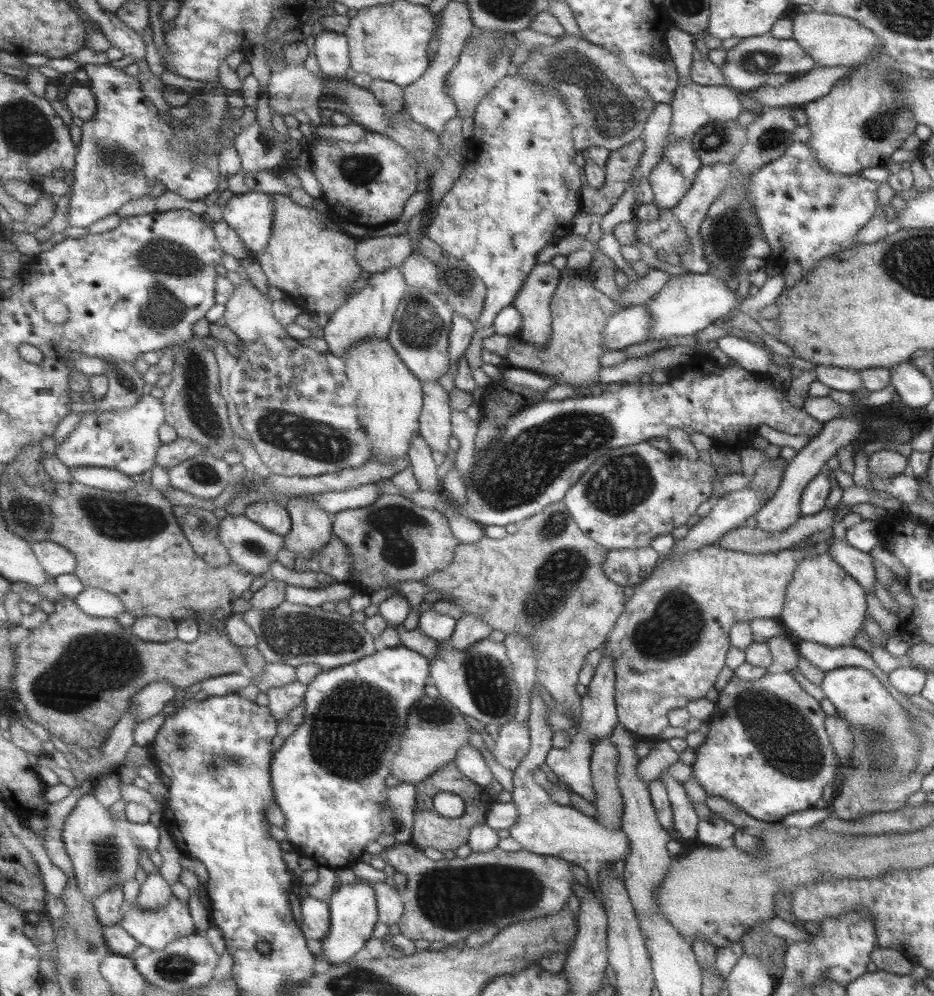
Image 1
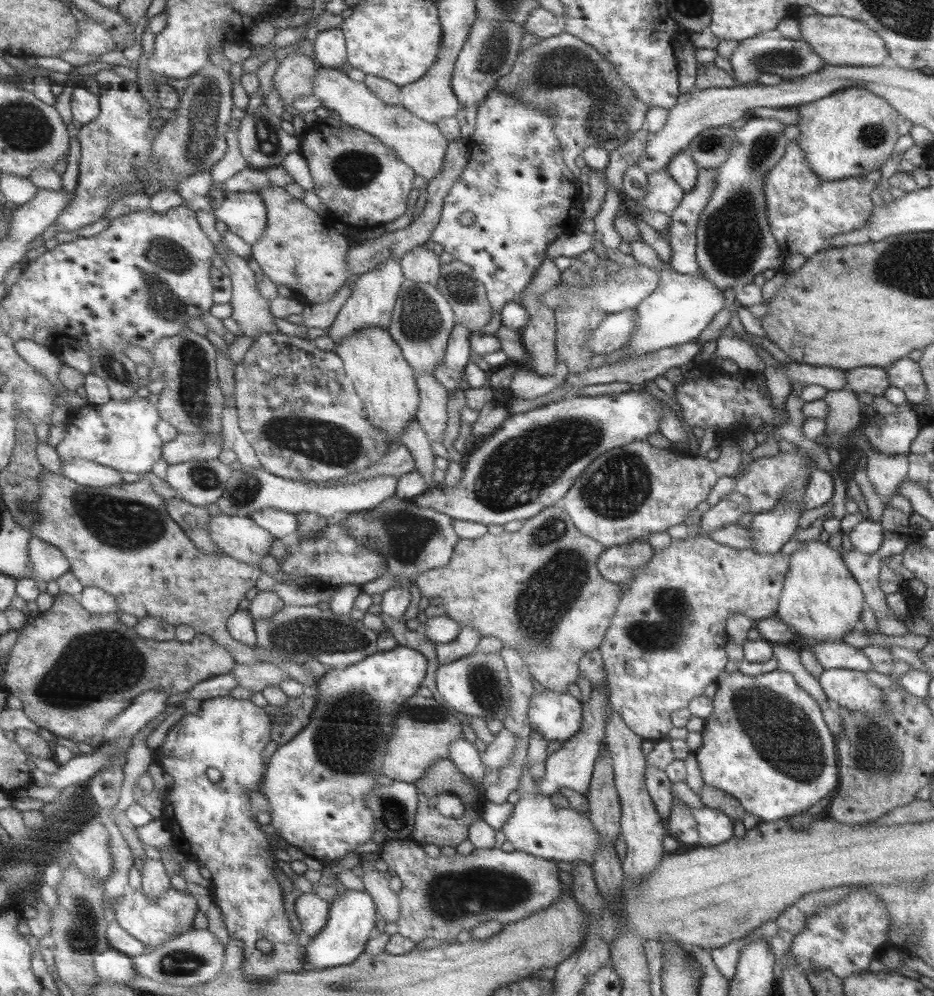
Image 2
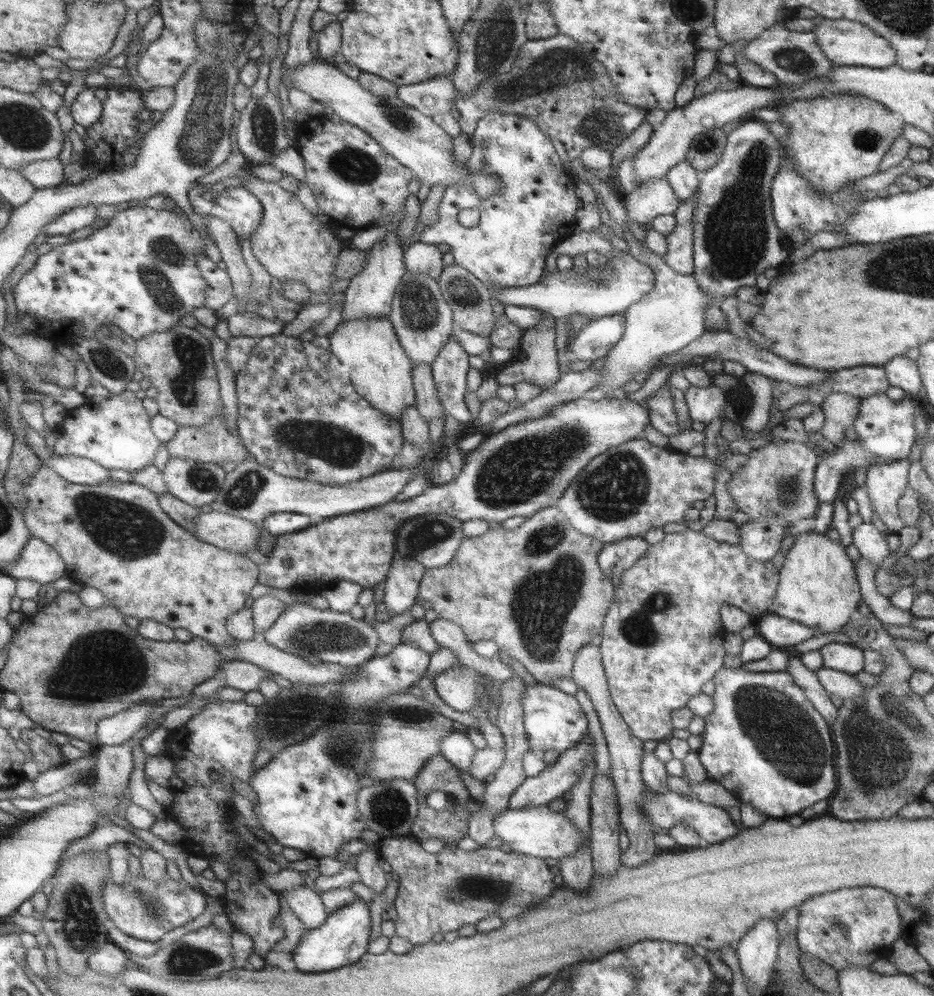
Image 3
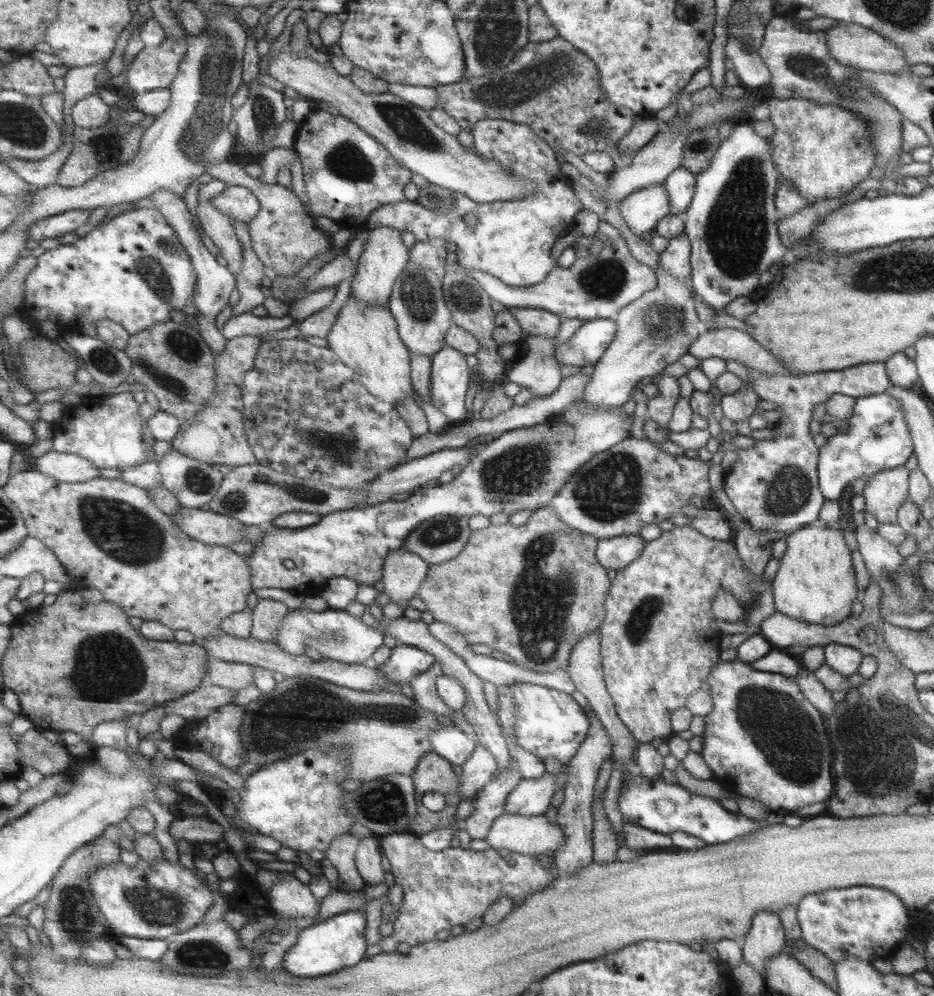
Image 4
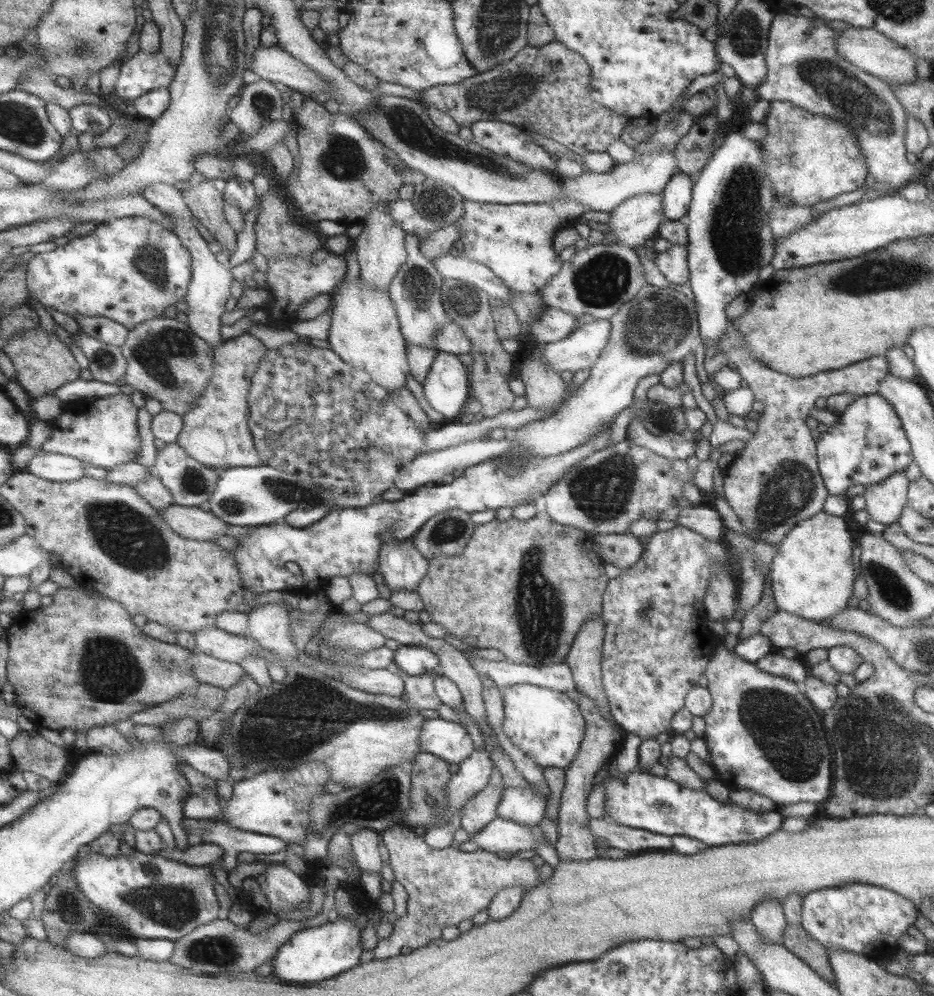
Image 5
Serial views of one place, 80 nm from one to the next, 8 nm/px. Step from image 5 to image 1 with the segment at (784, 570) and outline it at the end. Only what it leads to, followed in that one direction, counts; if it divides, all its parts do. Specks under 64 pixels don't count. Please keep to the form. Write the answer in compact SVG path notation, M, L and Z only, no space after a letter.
M826 552L821 555L806 556L797 563L791 582L785 590L783 609L777 618L801 641L812 641L829 648L845 647L852 644L855 633L864 625L866 616L866 598L864 588L852 576L849 576Z

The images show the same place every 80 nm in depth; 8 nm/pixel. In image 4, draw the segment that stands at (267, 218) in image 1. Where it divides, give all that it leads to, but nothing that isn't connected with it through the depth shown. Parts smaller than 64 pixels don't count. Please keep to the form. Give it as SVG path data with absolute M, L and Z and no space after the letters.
M227 185L220 194L213 196L211 205L227 218L247 225L259 210L258 201L253 194L244 187L234 185Z

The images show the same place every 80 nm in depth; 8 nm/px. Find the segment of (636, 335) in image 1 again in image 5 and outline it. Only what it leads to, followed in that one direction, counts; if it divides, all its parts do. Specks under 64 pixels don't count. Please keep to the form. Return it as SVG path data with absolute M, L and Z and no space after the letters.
M593 319L592 322L575 327L557 342L539 345L540 359L558 373L563 370L574 373L576 370L590 369L606 345L609 331L608 320Z

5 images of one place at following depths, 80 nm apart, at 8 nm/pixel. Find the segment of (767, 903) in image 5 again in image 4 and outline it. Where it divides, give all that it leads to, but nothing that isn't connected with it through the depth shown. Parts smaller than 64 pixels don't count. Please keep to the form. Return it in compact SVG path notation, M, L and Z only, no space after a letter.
M756 912L752 918L747 934L739 940L742 961L756 970L764 980L766 961L784 948L784 932L777 912Z

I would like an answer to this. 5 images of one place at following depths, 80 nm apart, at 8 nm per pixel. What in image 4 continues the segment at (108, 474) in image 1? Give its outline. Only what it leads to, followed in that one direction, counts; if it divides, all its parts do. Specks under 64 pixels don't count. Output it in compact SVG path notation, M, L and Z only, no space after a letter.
M55 448L35 458L34 469L66 483L85 482L100 476L90 460L71 453L60 453Z

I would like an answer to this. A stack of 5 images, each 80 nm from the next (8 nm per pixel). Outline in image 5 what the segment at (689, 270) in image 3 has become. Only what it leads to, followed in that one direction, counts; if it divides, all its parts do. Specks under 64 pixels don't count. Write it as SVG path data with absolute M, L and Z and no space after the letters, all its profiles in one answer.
M672 244L665 252L657 253L655 265L666 282L677 285L688 283L687 250L685 245Z

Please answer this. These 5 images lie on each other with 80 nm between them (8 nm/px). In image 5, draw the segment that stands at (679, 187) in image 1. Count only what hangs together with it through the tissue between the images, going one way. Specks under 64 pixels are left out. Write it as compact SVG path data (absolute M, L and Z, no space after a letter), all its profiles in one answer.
M639 194L639 196L627 198L609 212L610 219L605 224L613 232L609 235L608 240L619 239L623 244L630 246L631 250L635 250L634 247L641 246L645 240L657 236L656 230L664 218L662 210L660 194Z

